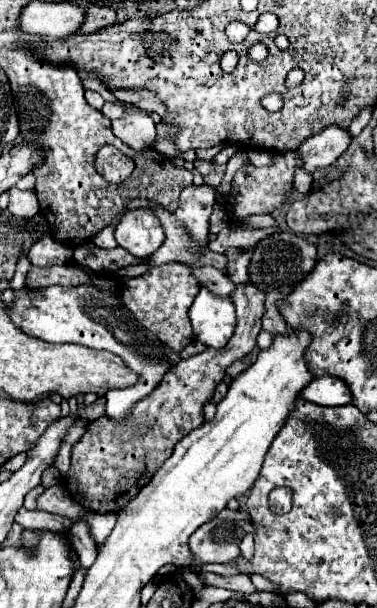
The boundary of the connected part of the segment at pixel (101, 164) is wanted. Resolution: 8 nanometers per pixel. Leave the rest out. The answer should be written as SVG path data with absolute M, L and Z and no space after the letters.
M105 145L96 152L96 170L100 172L100 176L104 176L108 182L122 182L126 180L132 170L134 170L134 162L121 154L112 145Z

